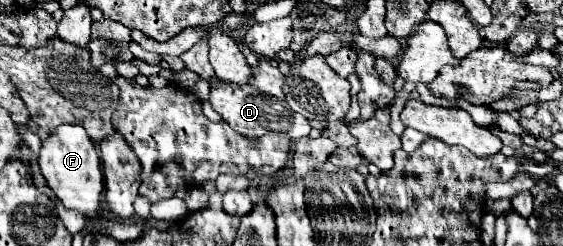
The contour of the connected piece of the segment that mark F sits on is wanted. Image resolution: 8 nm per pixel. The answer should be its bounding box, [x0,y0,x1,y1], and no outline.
[37,125,103,217]

